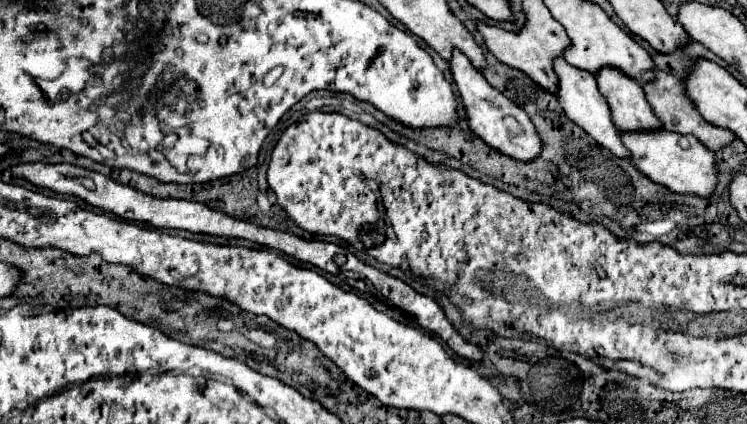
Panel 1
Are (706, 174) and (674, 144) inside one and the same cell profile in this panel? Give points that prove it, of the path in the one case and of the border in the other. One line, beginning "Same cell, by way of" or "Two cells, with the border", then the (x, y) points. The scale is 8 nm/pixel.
Same cell, by way of (705, 176)

